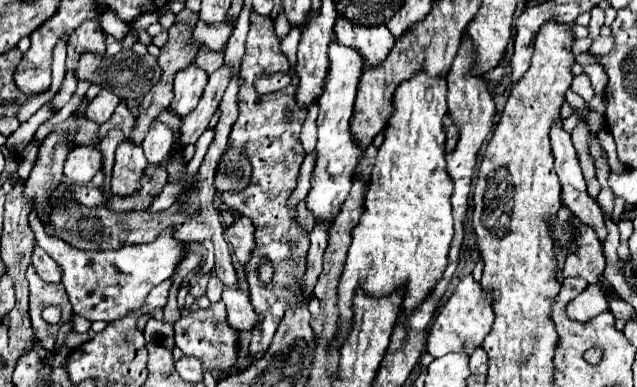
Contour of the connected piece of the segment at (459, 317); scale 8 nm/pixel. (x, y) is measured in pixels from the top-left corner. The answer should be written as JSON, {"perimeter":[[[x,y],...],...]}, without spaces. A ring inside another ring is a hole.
{"perimeter":[[[467,275],[435,317],[427,335],[427,353],[433,357],[443,357],[445,353],[465,353],[469,357],[477,347],[481,347],[493,325],[493,311],[489,301],[491,297],[483,293],[481,285],[471,275]]]}

